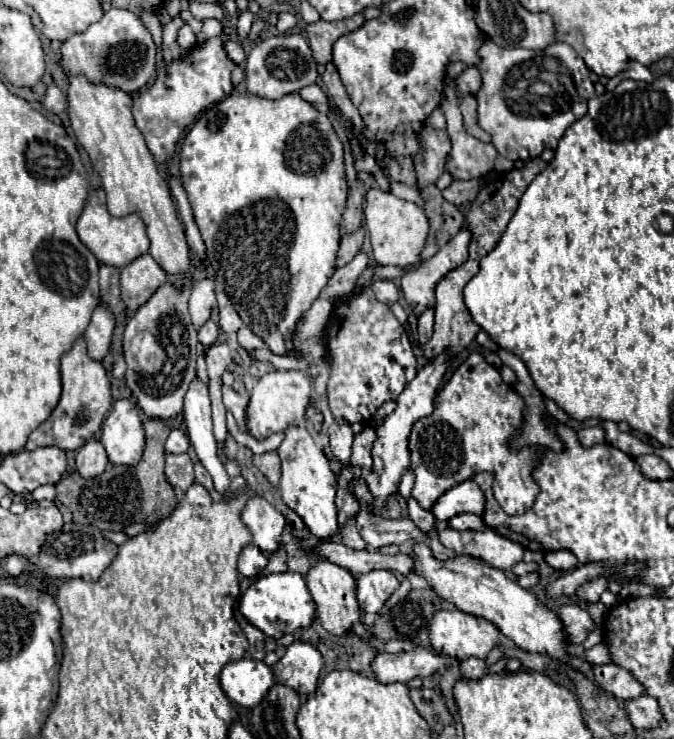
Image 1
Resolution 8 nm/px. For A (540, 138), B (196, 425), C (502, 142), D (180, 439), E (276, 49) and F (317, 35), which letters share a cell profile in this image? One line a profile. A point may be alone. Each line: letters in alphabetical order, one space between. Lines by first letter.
A C
B
D
E
F

